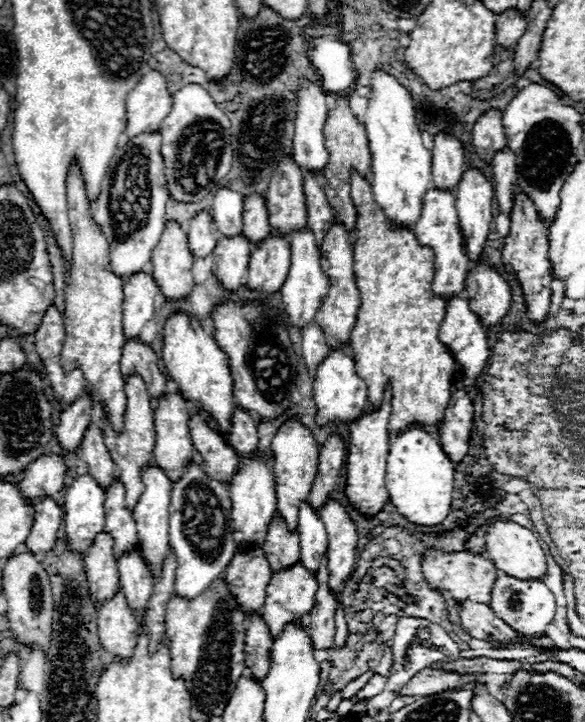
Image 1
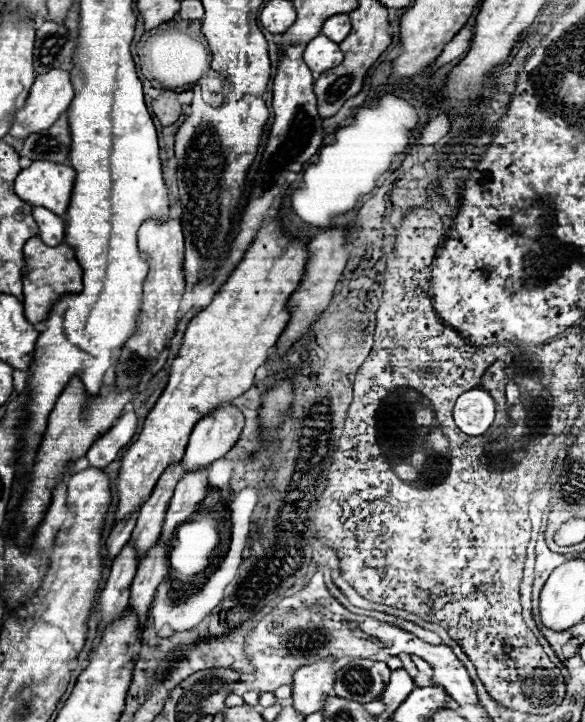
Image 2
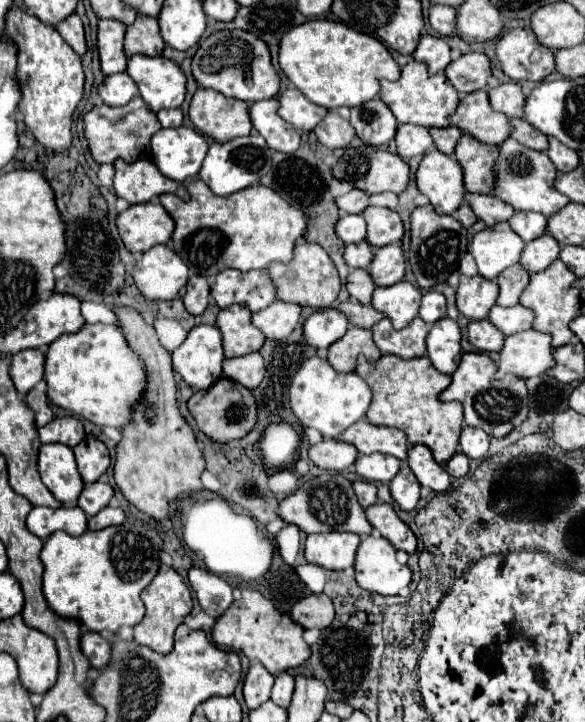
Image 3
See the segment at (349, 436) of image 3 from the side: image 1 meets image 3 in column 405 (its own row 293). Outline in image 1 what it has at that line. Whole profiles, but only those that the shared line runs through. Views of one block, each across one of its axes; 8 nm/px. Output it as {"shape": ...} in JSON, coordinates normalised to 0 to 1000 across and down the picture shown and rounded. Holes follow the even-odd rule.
{"shape":[[[732,263],[732,271],[725,271],[725,294],[708,313],[708,324],[711,324],[711,332],[718,341],[732,341],[742,349],[745,374],[742,374],[738,404],[759,416],[783,410],[793,402],[793,388],[800,380],[800,352],[793,343],[793,327],[786,321],[773,266]]]}

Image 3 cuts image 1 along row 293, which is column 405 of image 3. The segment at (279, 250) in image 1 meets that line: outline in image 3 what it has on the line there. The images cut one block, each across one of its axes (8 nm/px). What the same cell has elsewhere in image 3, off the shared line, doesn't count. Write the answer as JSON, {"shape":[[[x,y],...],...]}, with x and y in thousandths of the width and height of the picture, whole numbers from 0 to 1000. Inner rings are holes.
{"shape":[[[667,338],[667,343],[650,343],[632,366],[632,382],[643,396],[670,396],[694,382],[694,360],[684,341]]]}

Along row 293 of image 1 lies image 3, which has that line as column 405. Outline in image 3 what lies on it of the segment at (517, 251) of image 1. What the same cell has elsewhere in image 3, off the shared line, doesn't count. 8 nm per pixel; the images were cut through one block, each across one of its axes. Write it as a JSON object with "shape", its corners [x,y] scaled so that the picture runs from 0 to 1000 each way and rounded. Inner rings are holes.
{"shape":[[[639,698],[626,704],[626,717],[629,723],[650,734],[650,740],[677,759],[691,762],[697,767],[711,765],[711,742],[708,737],[680,717],[674,704],[667,698]]]}

